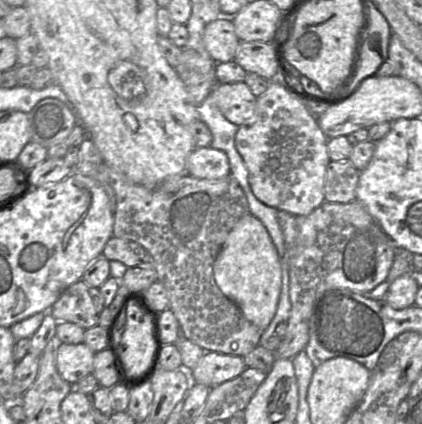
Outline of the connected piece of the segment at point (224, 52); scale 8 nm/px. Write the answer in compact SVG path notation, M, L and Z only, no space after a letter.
M220 16L208 23L203 33L204 47L216 63L234 60L239 38L235 33L232 17Z

